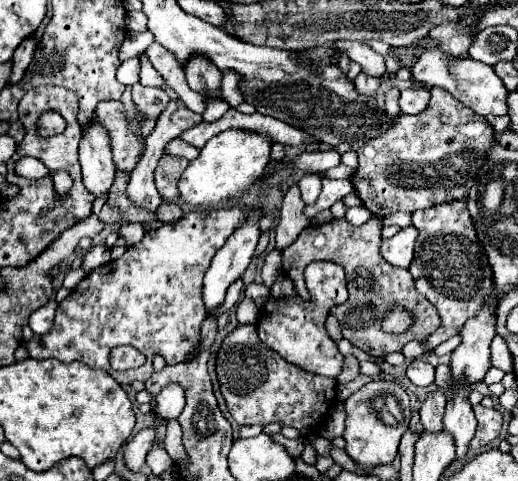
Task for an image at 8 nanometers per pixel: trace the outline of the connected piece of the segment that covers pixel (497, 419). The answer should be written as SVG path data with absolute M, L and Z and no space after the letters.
M474 406L474 414L478 420L478 430L476 436L470 442L472 450L482 450L488 442L492 442L500 430L502 430L502 414L494 408L484 408L484 406Z

